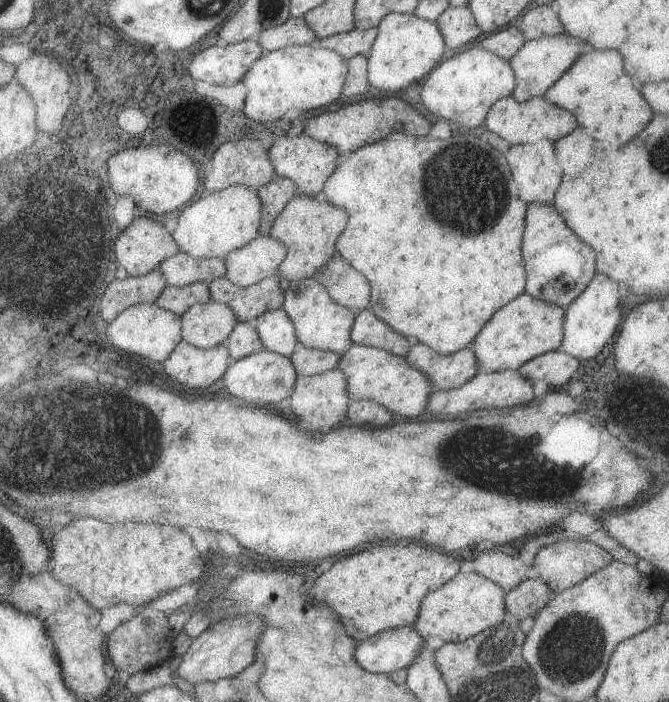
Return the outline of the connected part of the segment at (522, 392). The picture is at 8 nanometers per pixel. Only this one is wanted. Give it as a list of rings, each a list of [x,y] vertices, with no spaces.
[[[504,370],[492,373],[480,372],[469,383],[453,390],[434,391],[427,404],[427,414],[432,418],[443,416],[464,417],[470,414],[486,413],[500,408],[522,408],[531,402],[532,382],[523,378],[517,370]]]

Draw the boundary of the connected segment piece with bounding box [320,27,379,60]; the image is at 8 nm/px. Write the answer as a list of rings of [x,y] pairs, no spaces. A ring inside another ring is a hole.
[[[371,27],[369,30],[355,29],[348,33],[336,34],[329,38],[324,38],[321,46],[335,50],[351,60],[354,56],[367,54],[376,43],[379,36],[379,27]]]

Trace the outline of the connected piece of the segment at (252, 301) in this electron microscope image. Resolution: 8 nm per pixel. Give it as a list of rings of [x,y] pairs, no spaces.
[[[227,275],[209,283],[212,300],[229,305],[237,313],[240,322],[254,323],[261,315],[270,310],[284,308],[286,291],[283,292],[280,278],[273,276],[243,288],[233,284]]]

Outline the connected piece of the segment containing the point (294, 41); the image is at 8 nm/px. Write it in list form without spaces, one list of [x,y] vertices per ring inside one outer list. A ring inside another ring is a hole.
[[[291,17],[285,24],[264,30],[256,39],[266,52],[273,52],[293,45],[309,45],[318,42],[315,30],[305,17]]]

